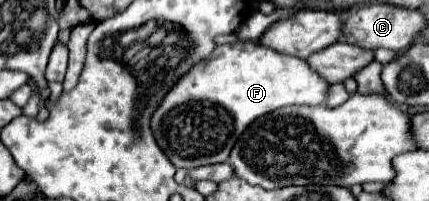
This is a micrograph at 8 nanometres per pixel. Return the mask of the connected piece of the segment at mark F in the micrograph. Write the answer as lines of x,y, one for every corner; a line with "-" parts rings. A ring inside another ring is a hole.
250,42
216,46
212,56
196,62
166,92
152,112
150,128
158,146
176,168
198,168
226,162
240,134
262,114
292,104
322,104
328,82
324,82
300,58
278,54

